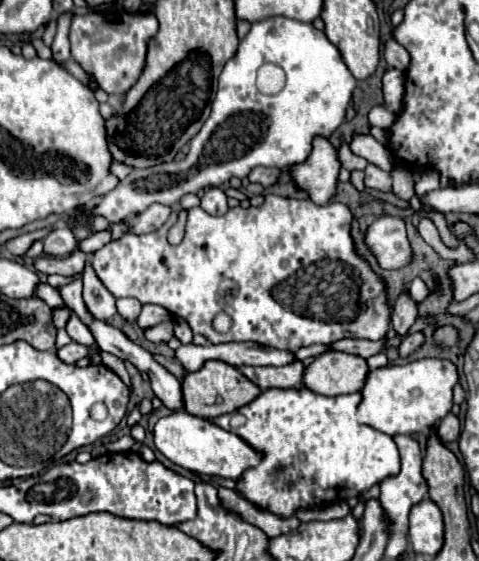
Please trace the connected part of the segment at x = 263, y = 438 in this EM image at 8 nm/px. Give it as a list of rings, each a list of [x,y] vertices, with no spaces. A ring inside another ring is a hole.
[[[305,386],[297,390],[269,388],[239,410],[247,416],[245,426],[231,428],[229,414],[211,418],[215,426],[241,436],[261,454],[261,466],[245,470],[235,482],[237,492],[259,510],[291,518],[299,508],[315,510],[349,500],[385,478],[397,476],[401,464],[393,436],[355,422],[359,402],[361,392],[321,396]]]

